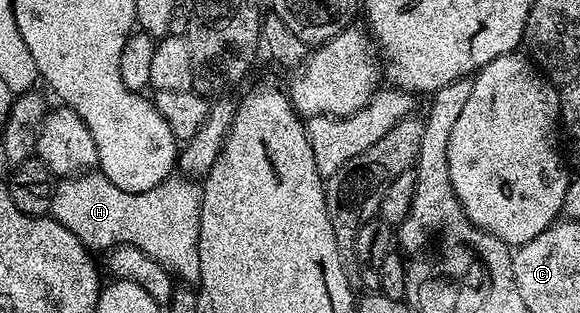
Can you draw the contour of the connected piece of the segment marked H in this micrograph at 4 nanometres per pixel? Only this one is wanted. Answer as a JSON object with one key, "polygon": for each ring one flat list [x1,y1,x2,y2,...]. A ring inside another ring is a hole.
{"polygon":[[99,170,65,178,54,187,51,216,64,231,75,234,86,248,108,250,121,244,143,250,155,262,169,269,178,281,200,285,199,214,200,183,189,178,170,178,151,190,128,192,119,190],[61,223,61,224,60,224]]}

